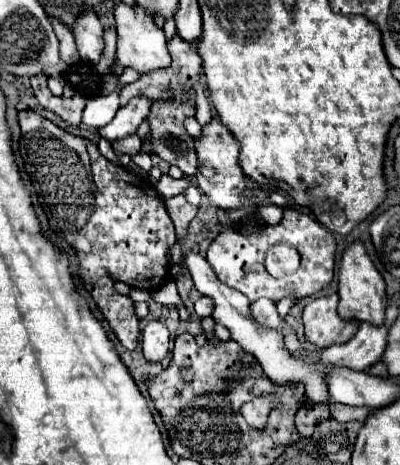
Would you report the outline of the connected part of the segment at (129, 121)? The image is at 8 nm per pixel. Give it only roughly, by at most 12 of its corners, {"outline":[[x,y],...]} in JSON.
{"outline":[[132,98],[100,128],[110,142],[134,134],[150,114],[150,98]]}

